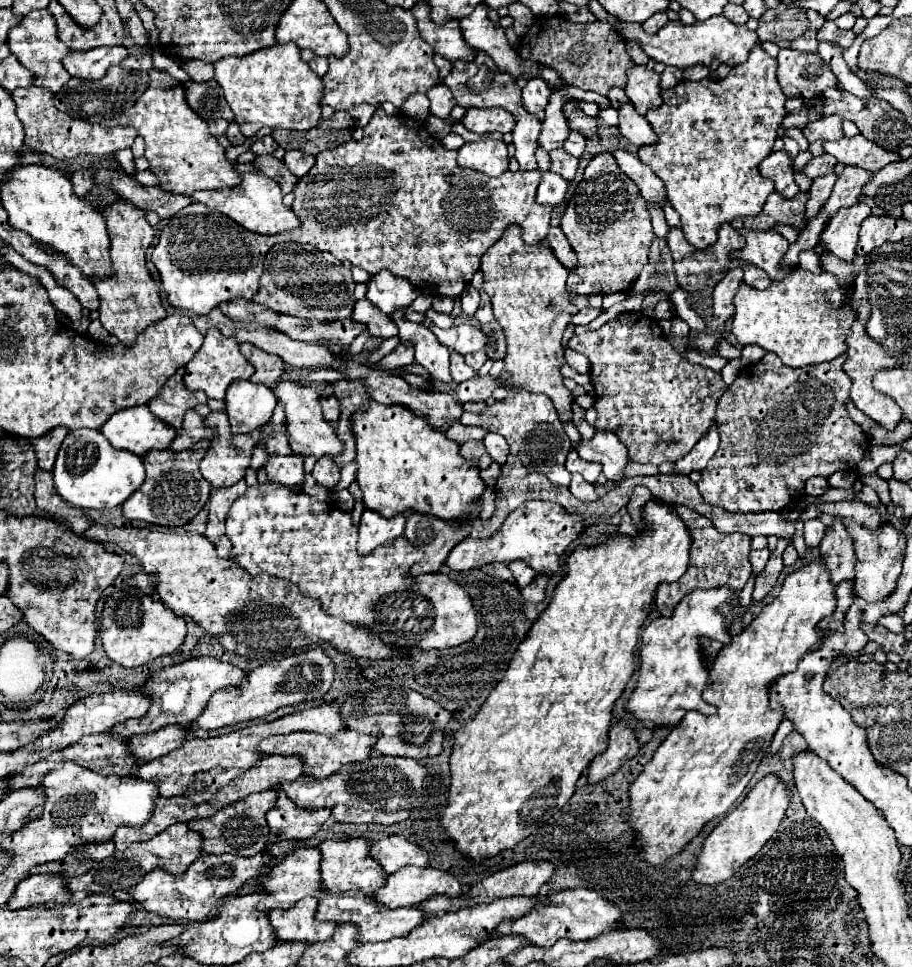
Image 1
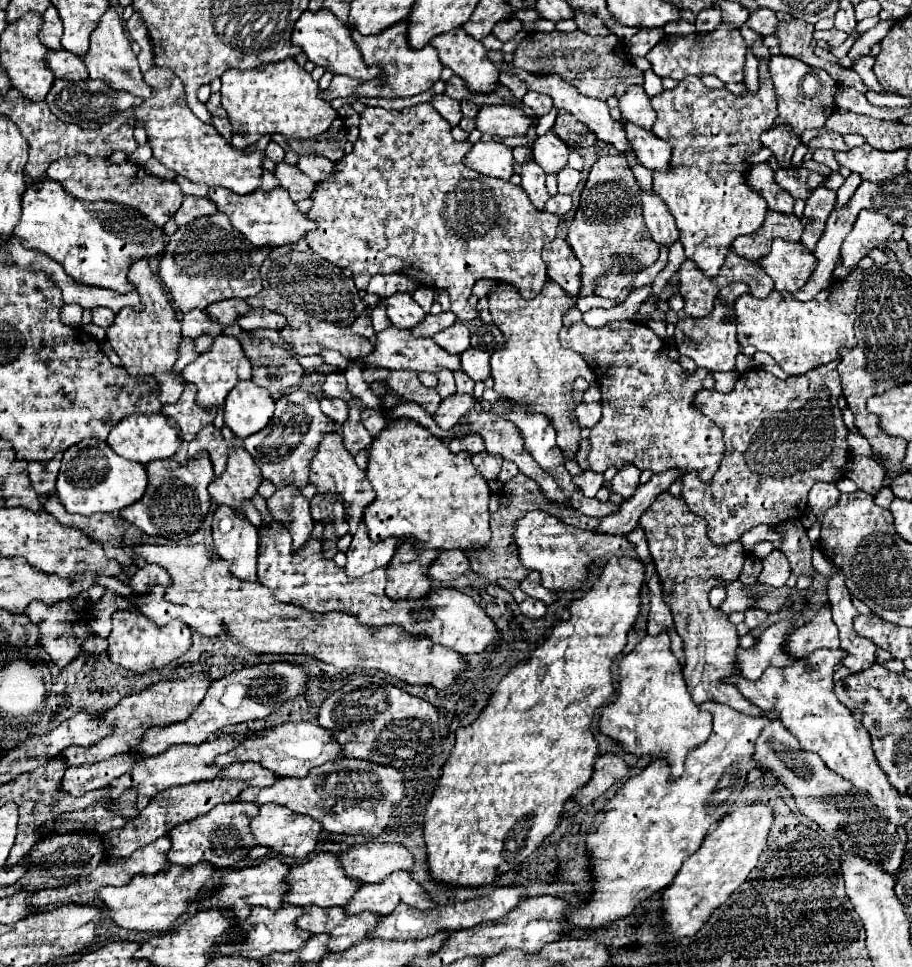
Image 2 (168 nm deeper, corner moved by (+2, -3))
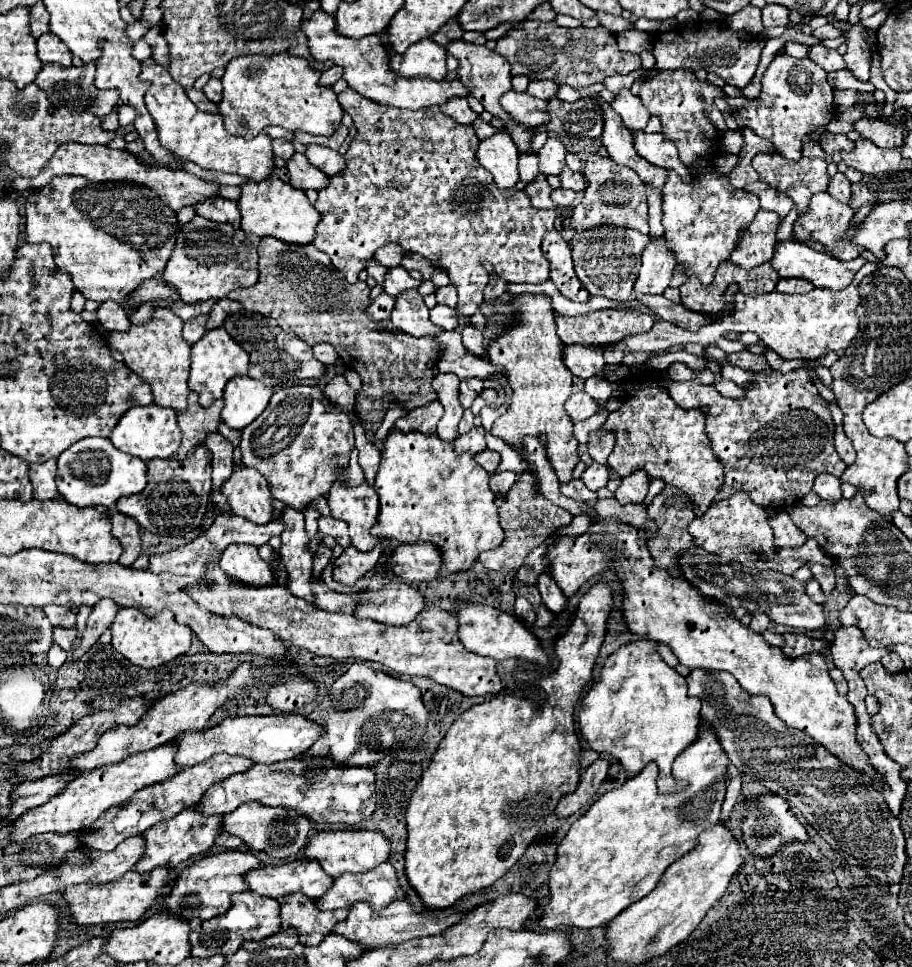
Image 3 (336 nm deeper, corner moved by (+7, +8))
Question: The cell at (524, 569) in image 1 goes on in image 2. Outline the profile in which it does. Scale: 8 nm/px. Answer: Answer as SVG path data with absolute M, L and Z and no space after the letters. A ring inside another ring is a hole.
M529 571L529 575L519 583L519 587L521 587L521 591L523 591L523 593L527 593L529 597L543 599L547 605L549 605L549 603L553 603L553 601L557 599L553 591L545 589L545 587L541 585L541 577L537 575L537 571Z

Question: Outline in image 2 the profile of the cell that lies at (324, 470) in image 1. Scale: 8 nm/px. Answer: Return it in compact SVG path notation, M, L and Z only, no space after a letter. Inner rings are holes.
M315 493L311 499L311 515L315 521L335 521L337 523L337 537L343 537L349 531L349 525L343 525L343 511L341 497L325 497L325 493Z

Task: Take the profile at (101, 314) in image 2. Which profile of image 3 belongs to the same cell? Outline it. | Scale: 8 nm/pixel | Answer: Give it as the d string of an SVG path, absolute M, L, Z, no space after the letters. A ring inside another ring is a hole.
M112 300L100 304L96 316L98 316L100 324L102 324L106 330L110 330L110 332L112 332L112 330L124 332L124 330L128 330L128 326L130 326L126 310L124 310L120 304L112 302Z

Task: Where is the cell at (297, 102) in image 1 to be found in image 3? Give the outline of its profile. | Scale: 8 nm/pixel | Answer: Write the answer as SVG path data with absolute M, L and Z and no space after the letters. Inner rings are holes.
M288 52L268 56L240 56L226 66L222 78L224 98L218 104L224 116L224 126L230 134L246 140L258 136L266 126L282 126L292 132L308 132L320 136L332 136L342 122L342 106L334 90L320 86L320 72L316 72L308 60L296 58Z

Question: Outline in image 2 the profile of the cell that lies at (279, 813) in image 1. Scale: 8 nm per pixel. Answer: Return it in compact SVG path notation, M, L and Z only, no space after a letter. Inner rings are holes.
M263 805L251 819L251 831L259 845L271 847L275 853L305 857L315 849L321 825L283 805Z

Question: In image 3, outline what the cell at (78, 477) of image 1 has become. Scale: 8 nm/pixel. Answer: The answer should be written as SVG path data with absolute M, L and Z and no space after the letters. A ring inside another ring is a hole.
M84 438L72 444L60 458L58 458L58 476L56 476L60 496L78 506L104 506L114 508L116 500L122 496L140 494L146 486L146 462L140 458L132 458L116 450L108 438Z

